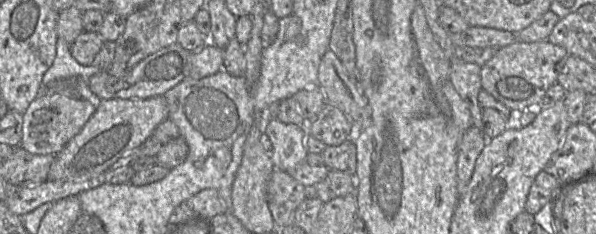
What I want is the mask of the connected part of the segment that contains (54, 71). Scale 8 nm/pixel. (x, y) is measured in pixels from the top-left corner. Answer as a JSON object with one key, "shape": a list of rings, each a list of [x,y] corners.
{"shape":[[[58,38],[56,58],[52,66],[43,76],[43,92],[46,93],[46,87],[54,81],[76,78],[75,89],[82,99],[92,102],[96,107],[102,99],[96,96],[88,87],[88,79],[99,73],[101,70],[94,64],[86,66],[80,64],[71,54],[70,44],[63,38]]]}

